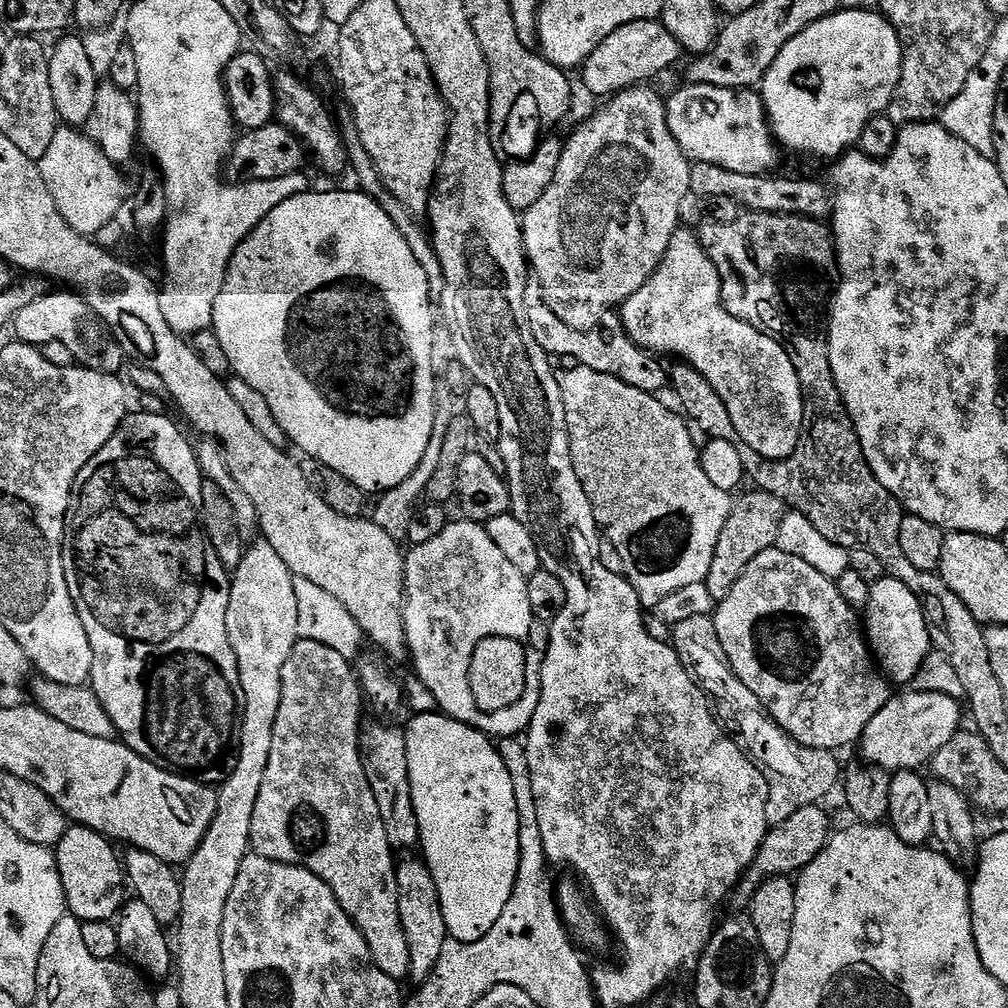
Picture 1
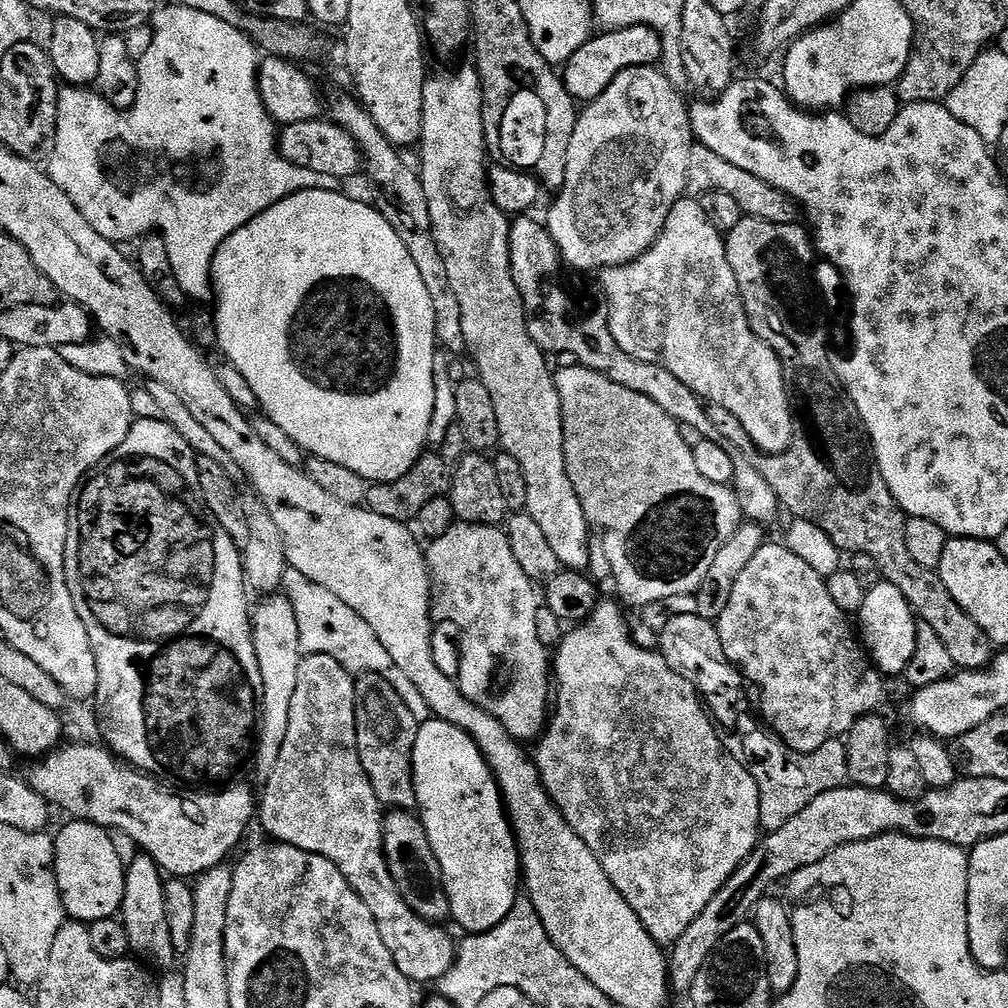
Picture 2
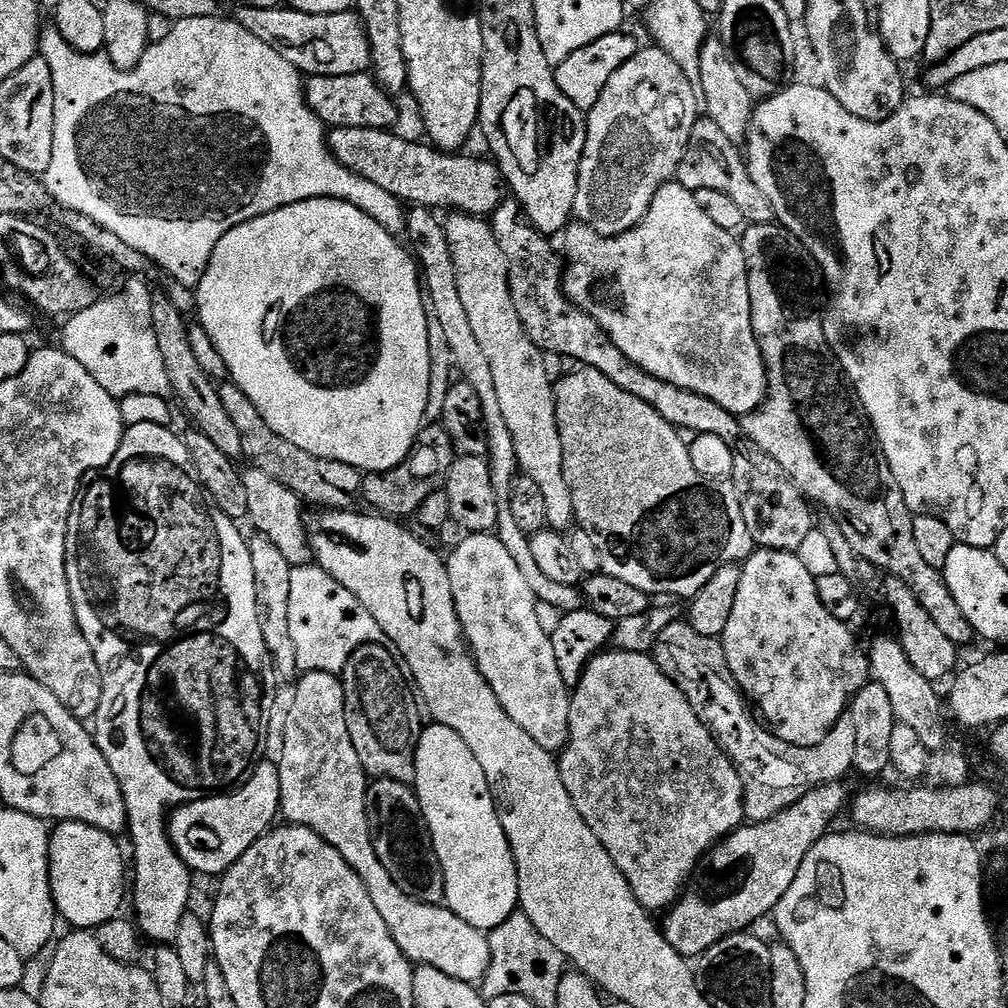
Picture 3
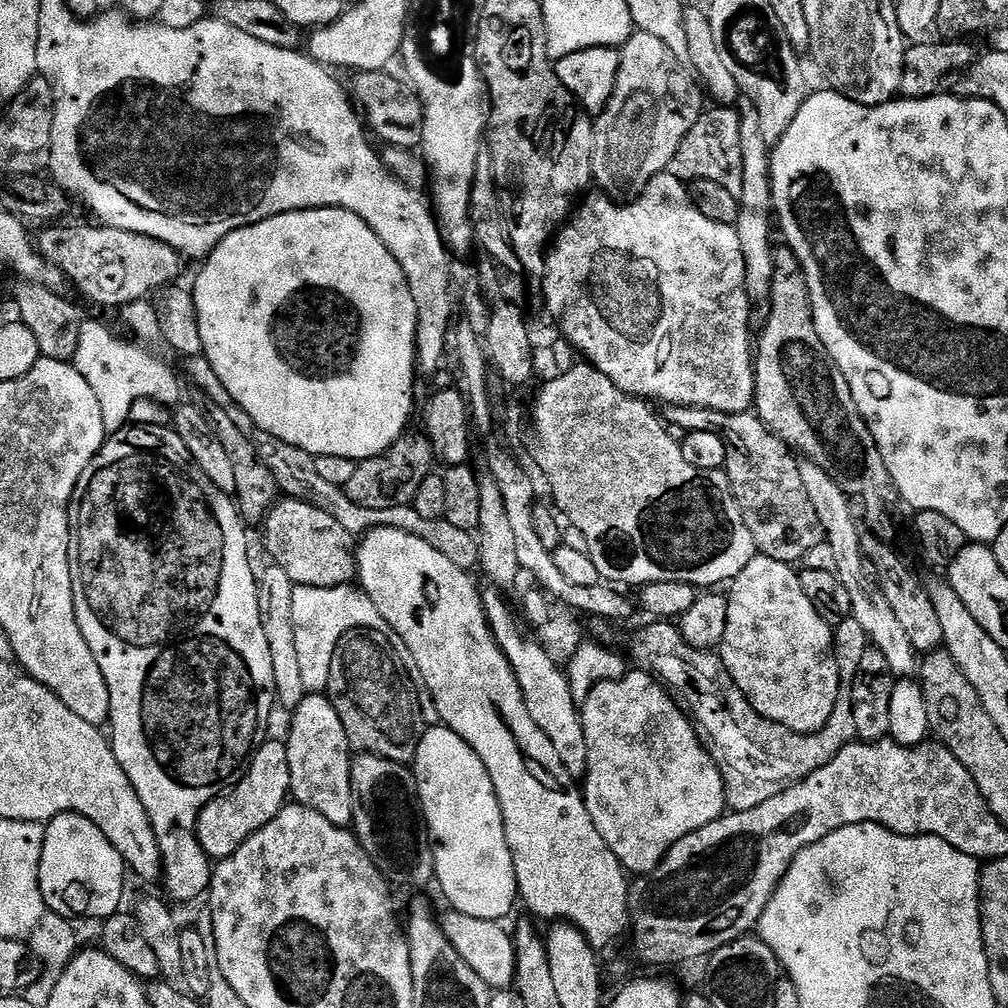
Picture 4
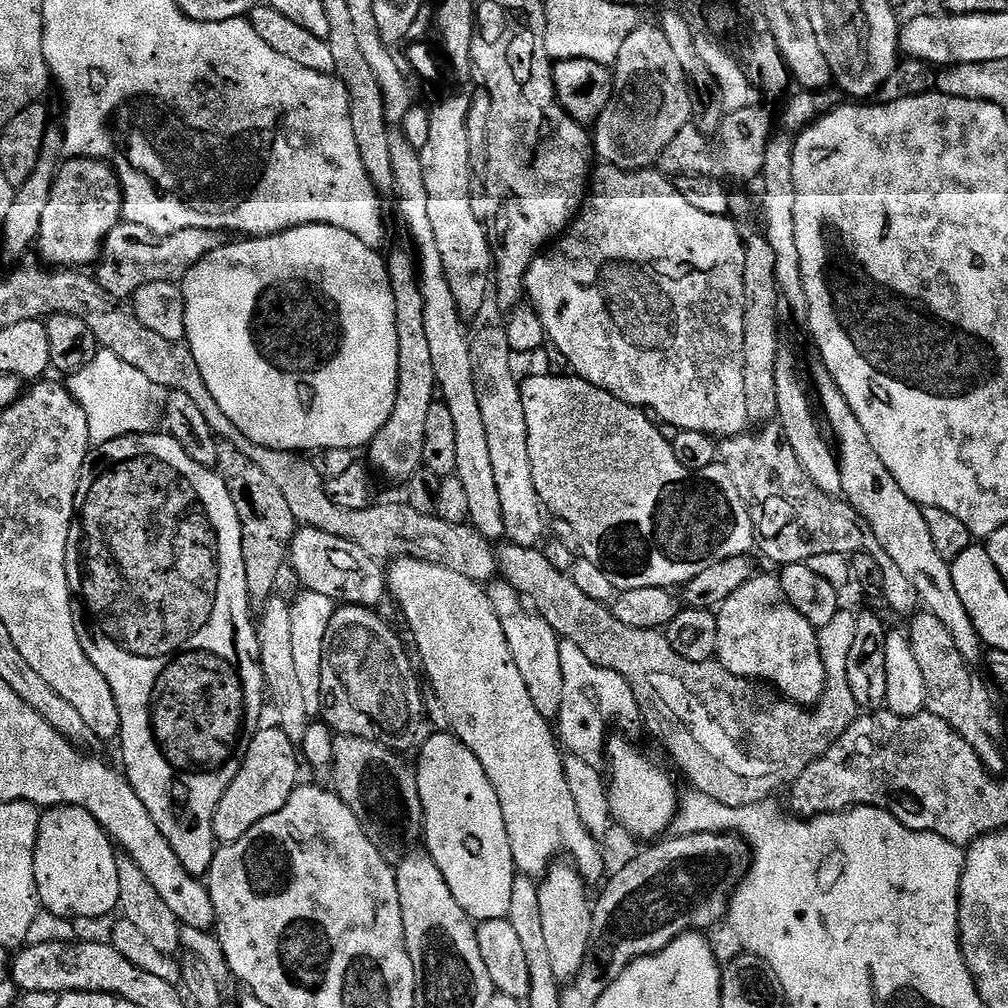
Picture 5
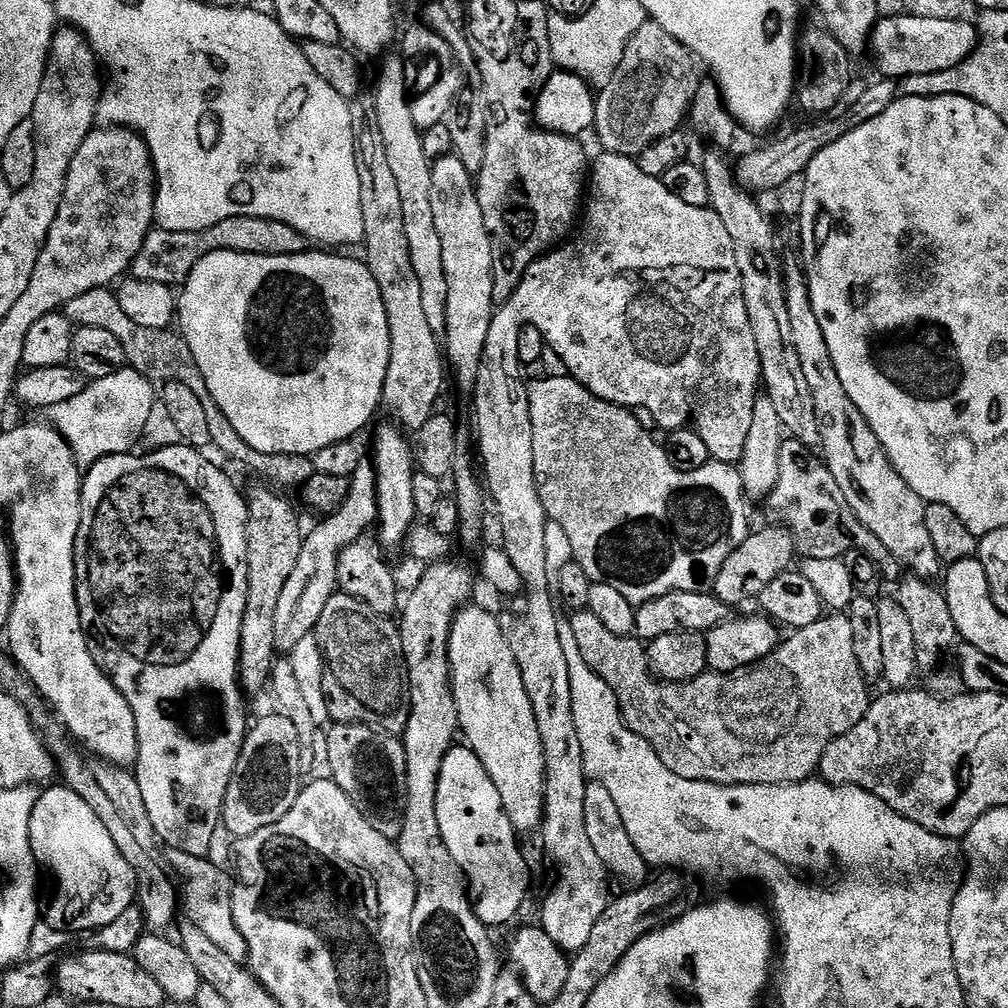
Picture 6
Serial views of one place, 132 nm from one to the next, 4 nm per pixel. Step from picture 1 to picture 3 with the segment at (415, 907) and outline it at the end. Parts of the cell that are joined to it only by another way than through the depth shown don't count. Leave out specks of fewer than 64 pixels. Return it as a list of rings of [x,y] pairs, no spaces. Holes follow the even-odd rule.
[[[390,778],[373,779],[366,794],[366,814],[378,862],[386,866],[398,890],[423,904],[443,905],[444,875],[432,851],[432,835],[428,833],[424,811],[415,791],[409,785]]]

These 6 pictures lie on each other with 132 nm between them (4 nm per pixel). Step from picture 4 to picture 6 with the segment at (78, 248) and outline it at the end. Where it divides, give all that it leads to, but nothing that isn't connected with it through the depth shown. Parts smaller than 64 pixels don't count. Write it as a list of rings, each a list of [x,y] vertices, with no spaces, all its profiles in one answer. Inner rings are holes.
[[[257,216],[225,218],[223,222],[218,222],[206,230],[166,230],[156,226],[146,234],[142,248],[138,250],[132,263],[130,276],[131,279],[142,282],[182,286],[188,281],[192,267],[202,258],[206,258],[206,254],[230,250],[259,256],[293,256],[299,252],[307,252],[309,248],[310,241],[298,230],[294,230],[294,226]]]

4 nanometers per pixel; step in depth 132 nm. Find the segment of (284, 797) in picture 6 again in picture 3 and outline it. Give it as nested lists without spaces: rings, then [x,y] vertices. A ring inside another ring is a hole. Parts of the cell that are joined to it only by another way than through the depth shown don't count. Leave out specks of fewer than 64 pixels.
[[[257,763],[239,786],[192,804],[181,804],[168,818],[168,837],[176,853],[193,873],[219,878],[260,836],[266,835],[280,816],[280,769],[275,763]]]

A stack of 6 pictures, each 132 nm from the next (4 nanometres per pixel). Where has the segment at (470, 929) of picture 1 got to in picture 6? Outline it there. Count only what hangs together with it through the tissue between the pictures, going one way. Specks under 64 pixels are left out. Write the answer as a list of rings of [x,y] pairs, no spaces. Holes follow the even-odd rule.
[[[453,746],[446,758],[442,758],[442,768],[438,774],[436,809],[440,837],[446,842],[446,850],[450,850],[450,858],[454,858],[470,885],[470,896],[478,918],[489,926],[510,923],[519,914],[520,907],[528,896],[530,873],[520,853],[521,841],[518,839],[518,833],[510,818],[506,818],[506,810],[502,810],[502,798],[498,795],[494,782],[490,782],[486,766],[478,762],[478,754],[474,754],[471,748]]]

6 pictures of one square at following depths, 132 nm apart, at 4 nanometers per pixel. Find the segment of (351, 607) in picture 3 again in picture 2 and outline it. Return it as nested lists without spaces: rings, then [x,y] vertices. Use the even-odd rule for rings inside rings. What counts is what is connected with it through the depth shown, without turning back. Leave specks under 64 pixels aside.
[[[290,567],[284,571],[282,592],[288,597],[290,606],[294,608],[294,618],[298,620],[301,653],[310,656],[326,654],[330,658],[334,658],[334,662],[341,664],[346,671],[353,674],[365,672],[378,674],[382,678],[386,678],[386,682],[396,685],[398,698],[402,698],[402,702],[406,702],[406,706],[410,706],[417,722],[433,719],[430,706],[426,706],[426,698],[422,698],[422,694],[414,687],[414,682],[410,682],[408,675],[402,674],[402,670],[398,670],[394,658],[390,658],[390,654],[386,654],[386,646],[382,646],[382,642],[378,642],[378,634],[374,634],[374,630],[370,630],[366,618],[362,618],[357,612],[350,610],[350,606],[346,606],[346,602],[342,602],[342,598],[330,594],[330,590],[326,590],[326,586],[318,586],[318,582],[310,582],[310,578],[306,578],[306,574],[298,574],[298,570]]]

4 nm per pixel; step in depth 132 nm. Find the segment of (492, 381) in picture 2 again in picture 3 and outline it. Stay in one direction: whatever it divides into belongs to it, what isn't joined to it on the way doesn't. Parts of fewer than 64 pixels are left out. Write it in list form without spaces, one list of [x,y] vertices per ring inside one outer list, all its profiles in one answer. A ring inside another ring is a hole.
[[[456,212],[449,216],[452,217],[446,220],[444,233],[450,246],[450,258],[454,258],[454,274],[458,274],[458,295],[462,298],[466,315],[470,318],[470,326],[478,338],[478,346],[482,346],[490,362],[490,370],[494,373],[494,390],[498,390],[498,403],[502,406],[506,426],[510,426],[510,434],[514,434],[514,450],[518,450],[520,472],[534,478],[534,482],[538,482],[538,487],[542,489],[548,528],[568,530],[568,527],[573,527],[576,515],[574,502],[570,498],[570,486],[566,486],[562,470],[562,438],[558,434],[556,421],[556,393],[553,377],[548,377],[545,353],[526,334],[518,318],[518,310],[514,310],[514,298],[510,298],[508,263],[502,254],[502,248],[498,246],[498,238],[494,238],[491,223],[479,216],[467,216],[465,212]]]

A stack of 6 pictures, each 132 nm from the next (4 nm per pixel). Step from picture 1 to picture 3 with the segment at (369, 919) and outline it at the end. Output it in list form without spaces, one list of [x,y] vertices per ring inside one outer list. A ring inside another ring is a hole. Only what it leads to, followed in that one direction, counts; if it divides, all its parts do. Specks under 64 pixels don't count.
[[[305,672],[295,681],[296,693],[292,696],[292,705],[288,708],[288,717],[284,720],[284,745],[280,748],[280,816],[288,824],[300,824],[303,828],[314,830],[362,878],[362,886],[370,894],[370,902],[374,902],[378,914],[382,914],[386,922],[386,930],[390,930],[390,938],[398,944],[398,950],[413,965],[433,968],[442,974],[450,974],[450,978],[458,978],[462,982],[475,985],[483,979],[490,964],[490,948],[488,936],[479,932],[470,922],[462,922],[458,914],[454,914],[446,906],[439,904],[423,904],[410,898],[402,890],[398,890],[392,875],[378,862],[372,835],[368,829],[366,814],[366,794],[370,777],[365,772],[362,762],[358,762],[358,750],[354,750],[354,742],[350,742],[350,730],[346,730],[346,710],[344,709],[344,685],[339,675],[331,672]]]

